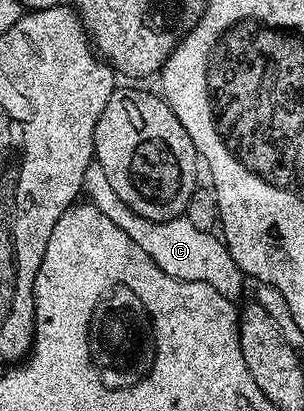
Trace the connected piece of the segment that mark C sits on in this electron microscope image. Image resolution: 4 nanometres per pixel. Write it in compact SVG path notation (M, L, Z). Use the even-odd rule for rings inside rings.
M94 166L87 172L84 192L90 195L87 196L89 203L108 214L108 218L112 218L112 222L116 222L116 226L120 226L120 230L124 230L124 234L128 234L128 238L132 238L132 242L136 242L136 246L140 246L140 250L164 270L164 274L177 280L202 280L216 289L221 289L225 280L236 276L230 263L230 252L214 232L200 230L185 218L149 220L136 214L127 204L120 202L116 190L108 186L108 178L104 178L101 168Z

